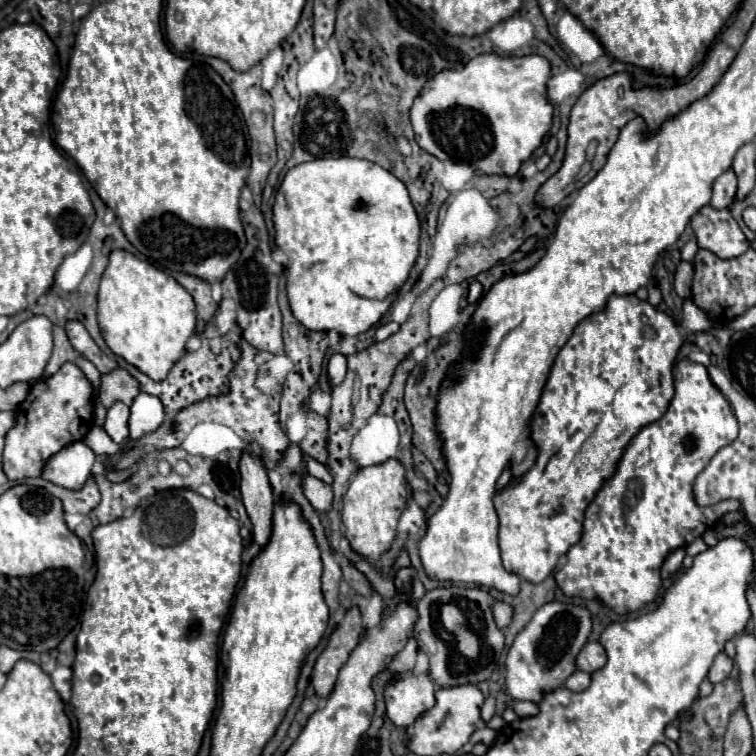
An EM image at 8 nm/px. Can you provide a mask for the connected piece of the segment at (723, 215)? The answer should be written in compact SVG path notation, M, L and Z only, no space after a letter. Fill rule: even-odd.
M705 205L691 219L691 227L699 247L721 259L739 257L749 249L749 241L727 209L713 209L711 205Z

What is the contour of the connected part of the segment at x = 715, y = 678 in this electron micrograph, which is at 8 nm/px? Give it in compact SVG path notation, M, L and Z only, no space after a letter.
M719 653L713 661L713 667L709 669L709 679L711 683L721 683L729 677L731 673L731 667L733 667L733 661L725 655L725 653Z

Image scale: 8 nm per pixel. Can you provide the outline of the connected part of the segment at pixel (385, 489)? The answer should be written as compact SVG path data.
M397 459L385 461L383 465L361 467L351 477L349 487L343 495L341 523L345 529L345 537L357 555L367 561L381 559L381 555L391 547L395 539L397 521L407 505L407 495L409 491L405 481L405 469Z

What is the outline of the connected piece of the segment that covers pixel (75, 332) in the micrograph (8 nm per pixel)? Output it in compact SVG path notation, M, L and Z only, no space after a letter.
M67 321L65 331L67 331L67 337L69 337L73 349L75 349L79 355L83 355L85 359L89 359L103 375L105 375L105 373L111 373L113 369L117 369L117 361L109 359L109 357L95 345L95 341L93 341L91 335L87 333L87 329L83 329L83 323L79 323L79 321Z

